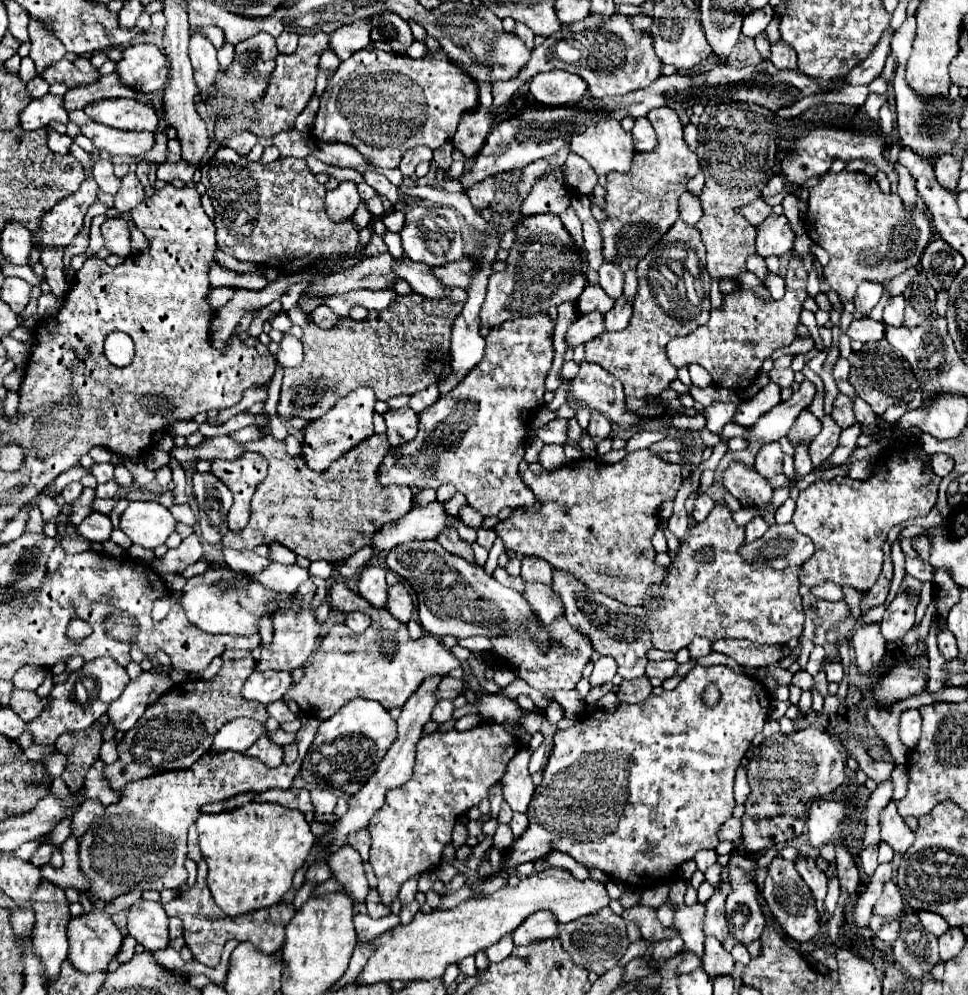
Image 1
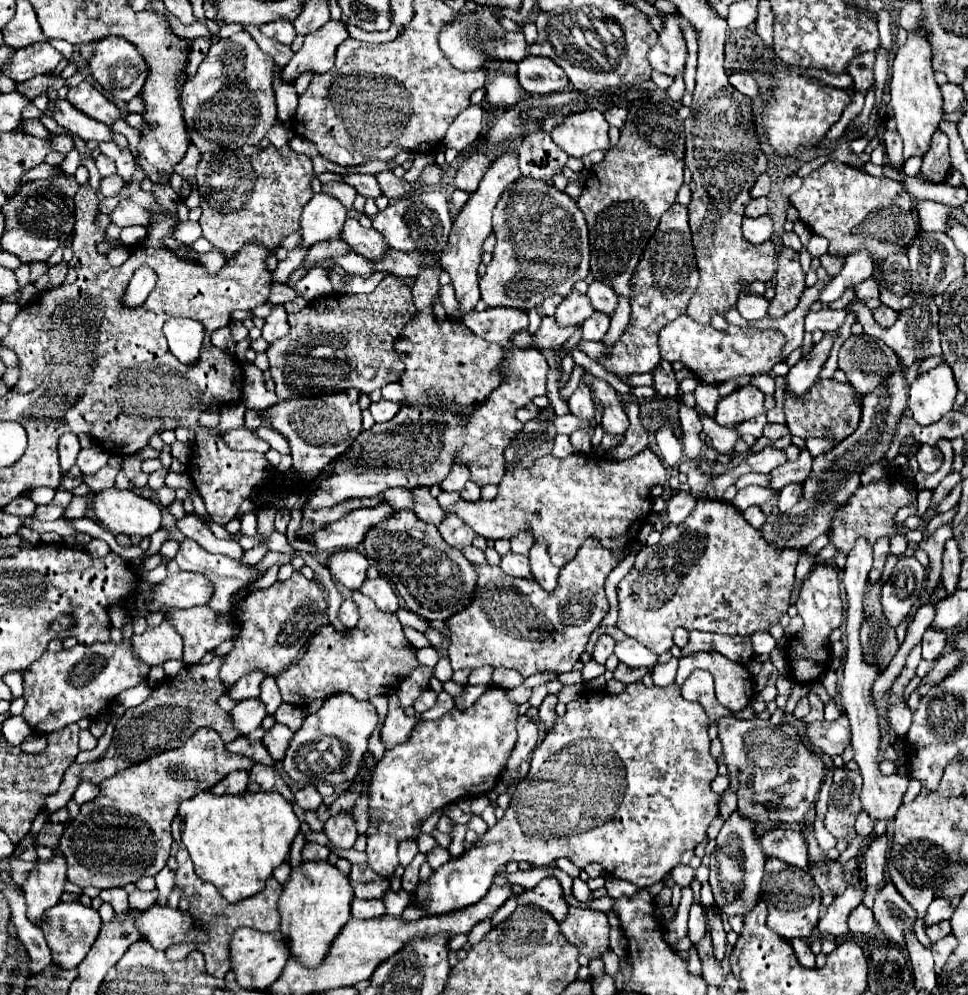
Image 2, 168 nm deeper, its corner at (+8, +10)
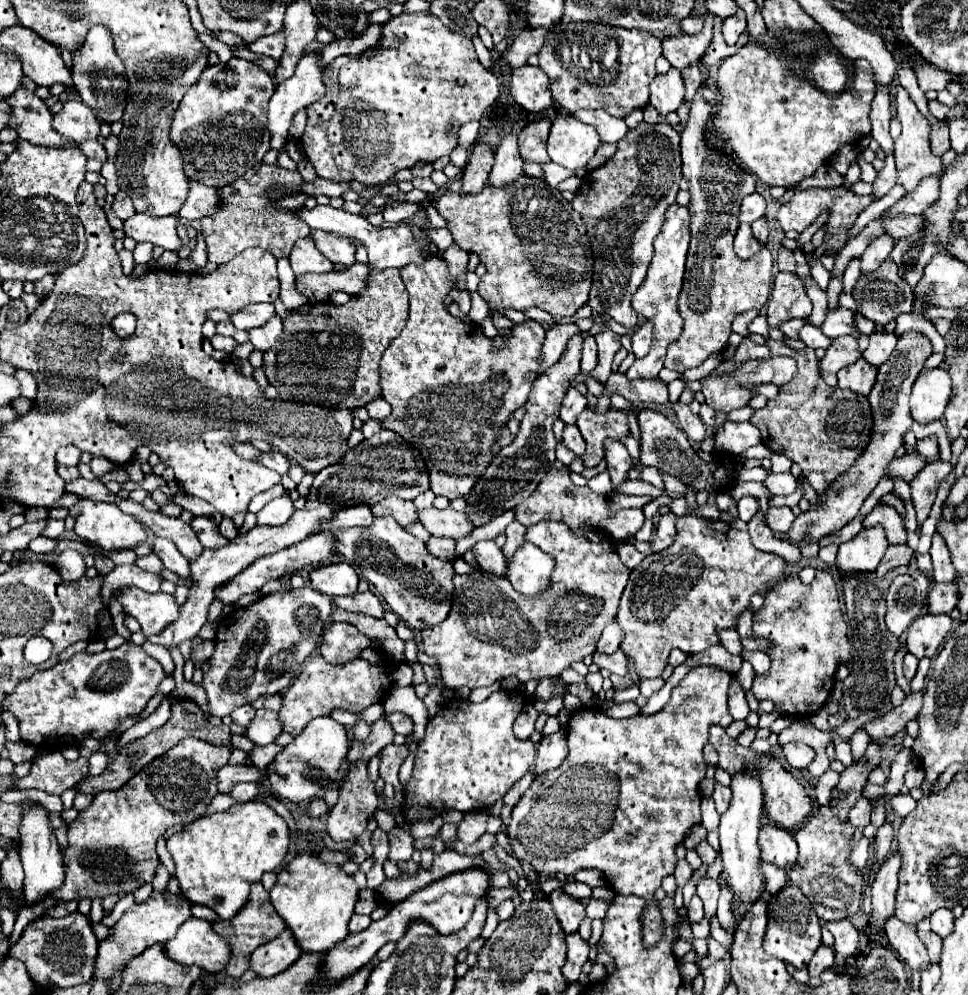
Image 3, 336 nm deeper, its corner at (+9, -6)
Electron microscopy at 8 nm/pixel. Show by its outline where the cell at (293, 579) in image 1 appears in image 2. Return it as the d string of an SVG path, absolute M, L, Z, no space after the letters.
M189 538L181 540L179 544L181 546L175 556L179 568L207 576L215 586L213 598L207 606L215 612L229 612L231 596L257 574L255 566L243 566L239 560L227 556L213 556Z

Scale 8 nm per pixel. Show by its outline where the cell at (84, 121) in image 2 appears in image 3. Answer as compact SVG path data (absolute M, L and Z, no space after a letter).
M20 88L20 92L12 94L6 100L12 106L10 128L14 128L22 140L28 140L32 144L52 146L52 148L78 146L78 144L72 144L72 140L64 140L64 136L60 136L52 128L54 114L46 106L46 102L38 98L34 92Z

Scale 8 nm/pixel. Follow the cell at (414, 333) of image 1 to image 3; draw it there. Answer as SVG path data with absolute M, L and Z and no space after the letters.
M396 268L372 272L368 288L352 296L342 306L322 302L304 304L292 310L290 316L284 320L284 336L268 352L264 352L264 374L278 390L278 396L282 400L316 404L324 408L362 408L364 404L368 404L368 400L380 398L380 356L388 348L390 340L394 340L402 332L406 320L408 292L404 288L404 282L400 280L400 272Z

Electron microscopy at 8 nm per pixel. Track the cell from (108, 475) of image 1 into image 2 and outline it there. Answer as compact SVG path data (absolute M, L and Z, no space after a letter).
M95 444L89 450L81 450L75 464L79 466L79 470L83 474L91 474L91 472L97 472L99 468L103 468L107 464L107 458L109 458L109 452L105 452L99 444Z

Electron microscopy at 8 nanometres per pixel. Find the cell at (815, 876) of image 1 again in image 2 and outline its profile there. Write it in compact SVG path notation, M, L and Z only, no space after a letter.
M789 828L767 830L761 836L761 844L767 856L775 856L779 860L785 860L791 866L807 870L807 844L801 832Z

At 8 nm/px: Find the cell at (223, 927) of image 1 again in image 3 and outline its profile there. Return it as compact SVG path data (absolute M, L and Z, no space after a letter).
M256 882L256 884L252 884L250 900L248 900L248 904L240 910L240 914L236 914L232 920L220 920L220 918L218 918L216 922L212 922L212 928L214 928L214 932L216 932L218 936L222 936L222 938L228 942L228 946L230 946L230 962L228 962L228 966L224 968L226 974L228 974L228 978L240 978L240 976L248 970L250 954L252 954L258 946L262 946L262 944L270 942L270 940L274 940L274 938L286 928L286 924L284 924L284 920L280 920L280 916L276 916L276 910L272 908L272 902L268 900L268 892L264 890L264 886L262 886L260 882Z

